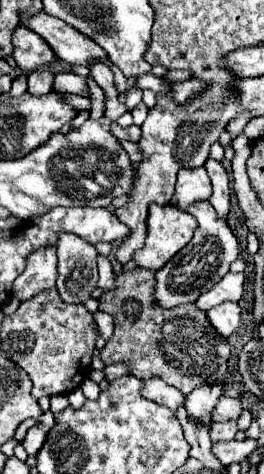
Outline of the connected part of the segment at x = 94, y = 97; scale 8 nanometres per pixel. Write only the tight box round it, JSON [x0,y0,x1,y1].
[85,78,104,120]

